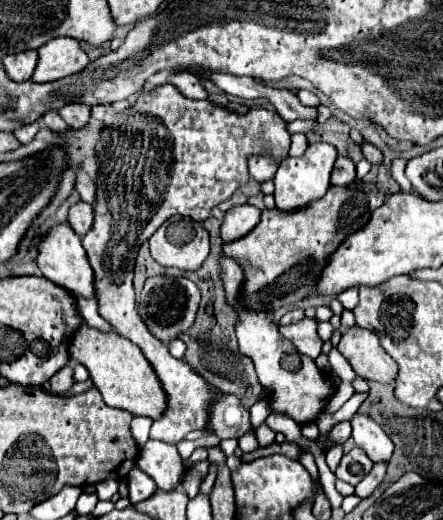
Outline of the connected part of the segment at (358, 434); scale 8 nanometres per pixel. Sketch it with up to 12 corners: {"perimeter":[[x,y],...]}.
{"perimeter":[[356,414],[352,438],[372,462],[390,462],[394,444],[370,418]]}

